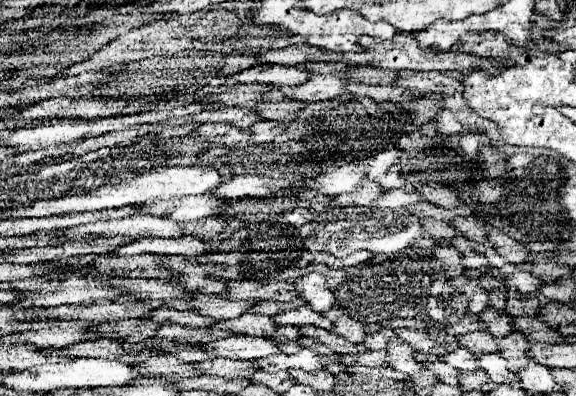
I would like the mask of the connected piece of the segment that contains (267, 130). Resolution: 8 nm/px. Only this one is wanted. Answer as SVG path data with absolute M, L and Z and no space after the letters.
M257 121L249 129L252 132L250 139L252 144L273 143L275 136L285 132L287 125L284 122Z

